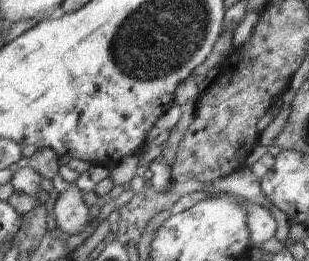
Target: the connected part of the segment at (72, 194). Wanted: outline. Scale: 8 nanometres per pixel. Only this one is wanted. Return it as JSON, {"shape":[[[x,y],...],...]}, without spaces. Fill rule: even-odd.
{"shape":[[[76,183],[71,184],[68,190],[57,197],[53,211],[51,211],[56,227],[68,237],[82,233],[84,227],[91,222],[83,194],[84,192],[78,189]]]}

